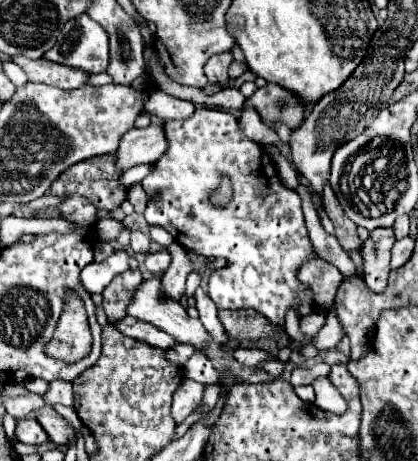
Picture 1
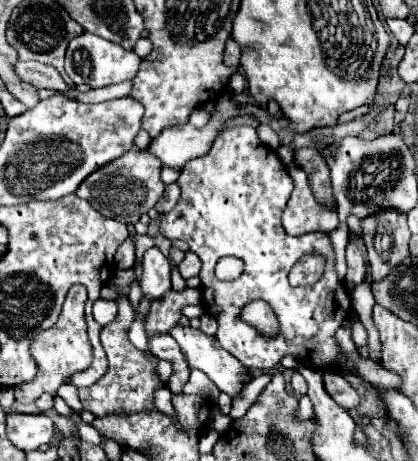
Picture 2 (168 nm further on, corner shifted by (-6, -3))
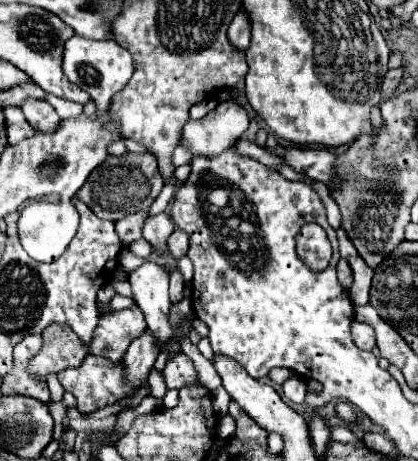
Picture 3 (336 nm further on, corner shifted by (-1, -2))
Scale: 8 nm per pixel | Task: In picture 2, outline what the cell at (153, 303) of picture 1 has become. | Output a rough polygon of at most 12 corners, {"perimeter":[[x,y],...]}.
{"perimeter":[[200,329],[168,331],[190,367],[236,397],[248,373],[238,359]]}

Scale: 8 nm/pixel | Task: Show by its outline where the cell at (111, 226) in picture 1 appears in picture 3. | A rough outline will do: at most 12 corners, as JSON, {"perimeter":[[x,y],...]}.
{"perimeter":[[145,238],[129,246],[135,256],[151,254],[151,244]]}

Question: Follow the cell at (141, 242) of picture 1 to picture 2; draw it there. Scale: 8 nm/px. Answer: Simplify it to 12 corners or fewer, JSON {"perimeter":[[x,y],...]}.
{"perimeter":[[158,247],[142,257],[142,293],[152,299],[170,289],[170,261]]}

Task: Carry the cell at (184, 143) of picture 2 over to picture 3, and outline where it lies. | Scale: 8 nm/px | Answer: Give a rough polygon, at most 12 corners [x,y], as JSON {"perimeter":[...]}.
{"perimeter":[[233,98],[205,118],[189,120],[181,146],[217,156],[249,128],[247,110]]}

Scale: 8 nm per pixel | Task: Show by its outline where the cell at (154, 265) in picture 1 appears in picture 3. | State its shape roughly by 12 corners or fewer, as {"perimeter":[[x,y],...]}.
{"perimeter":[[175,230],[169,238],[169,250],[177,260],[189,250],[189,236]]}

